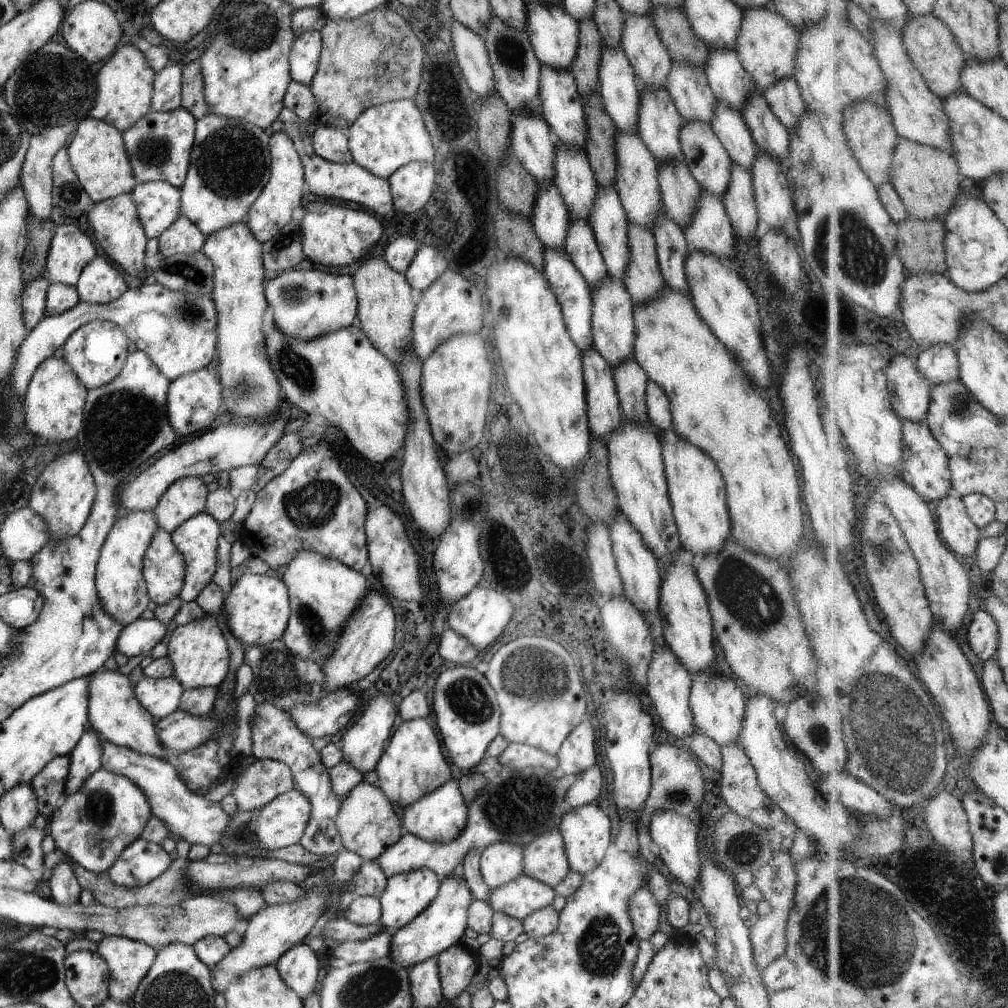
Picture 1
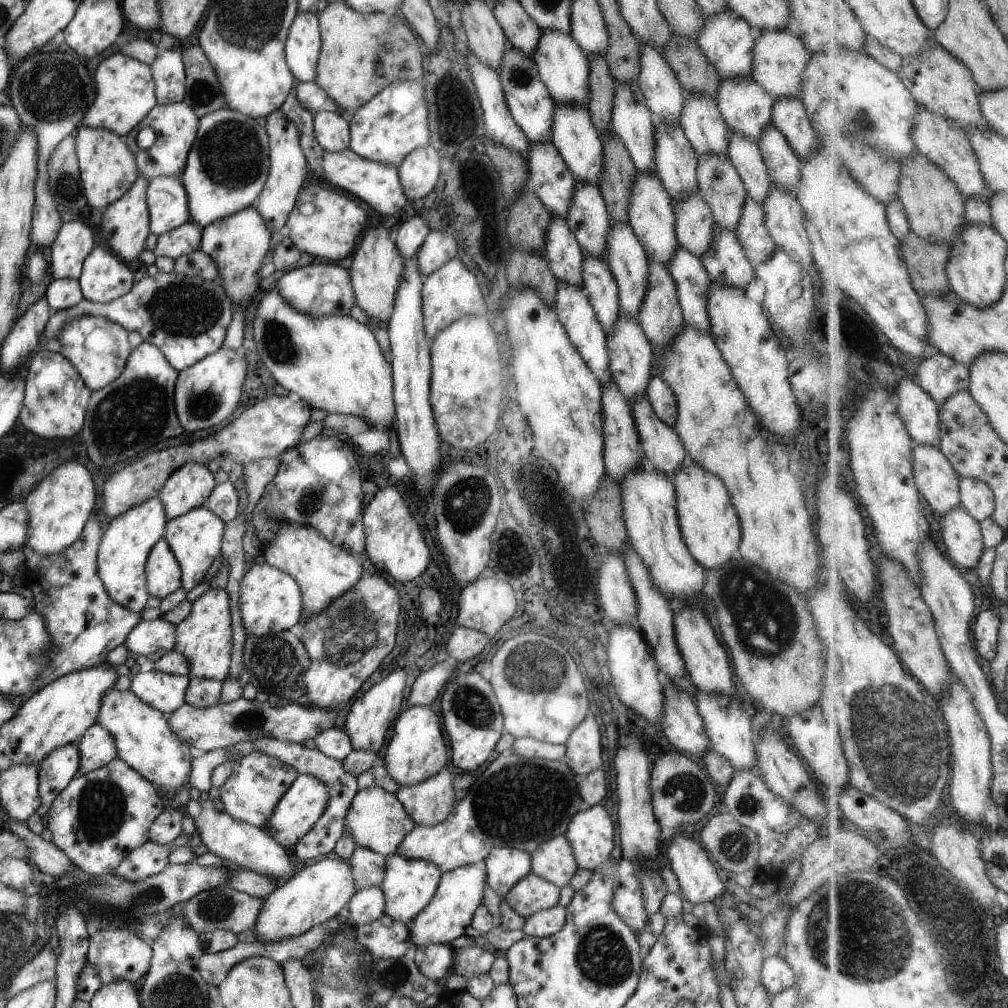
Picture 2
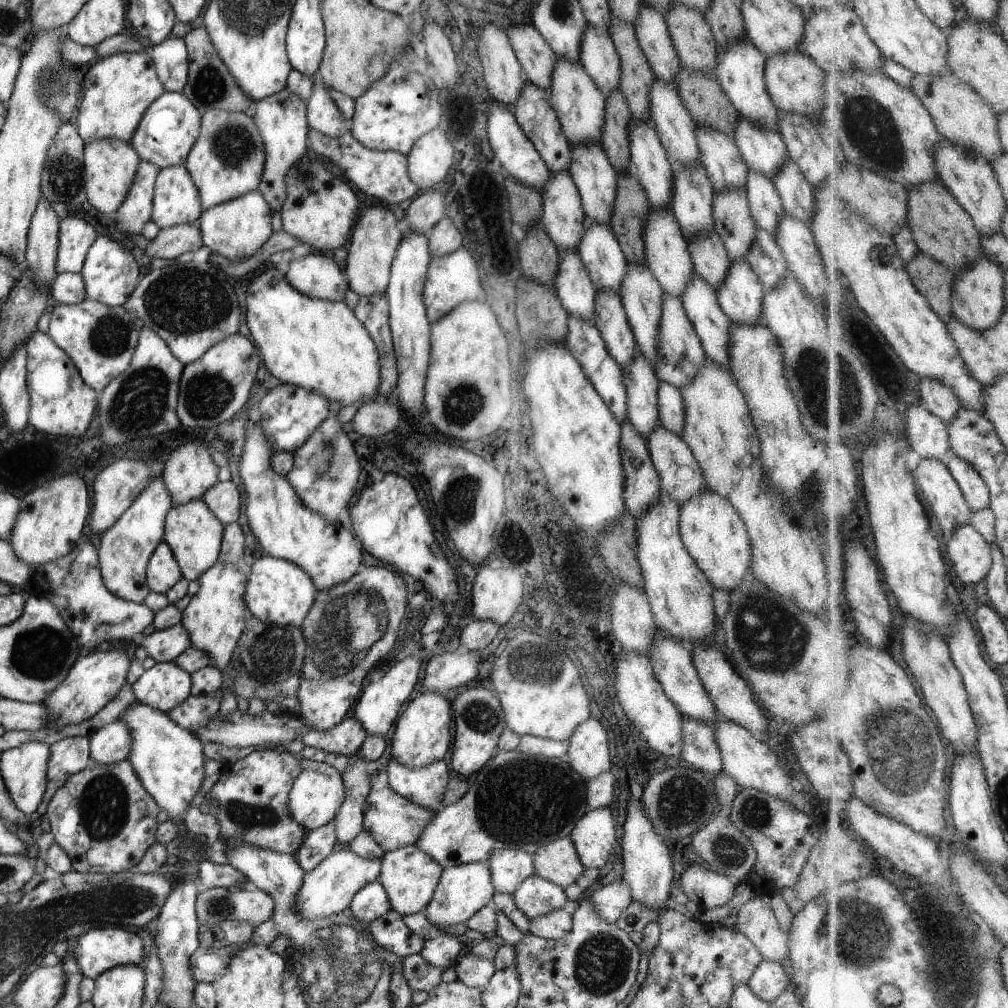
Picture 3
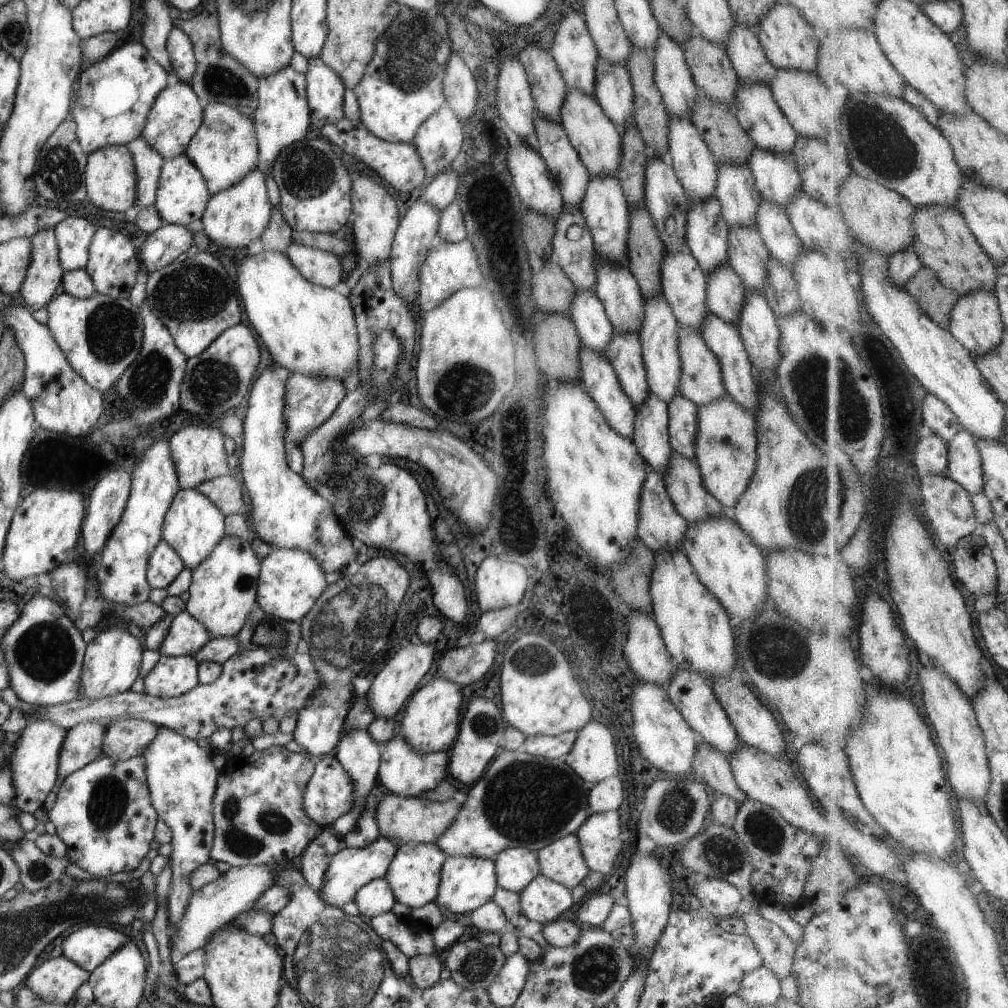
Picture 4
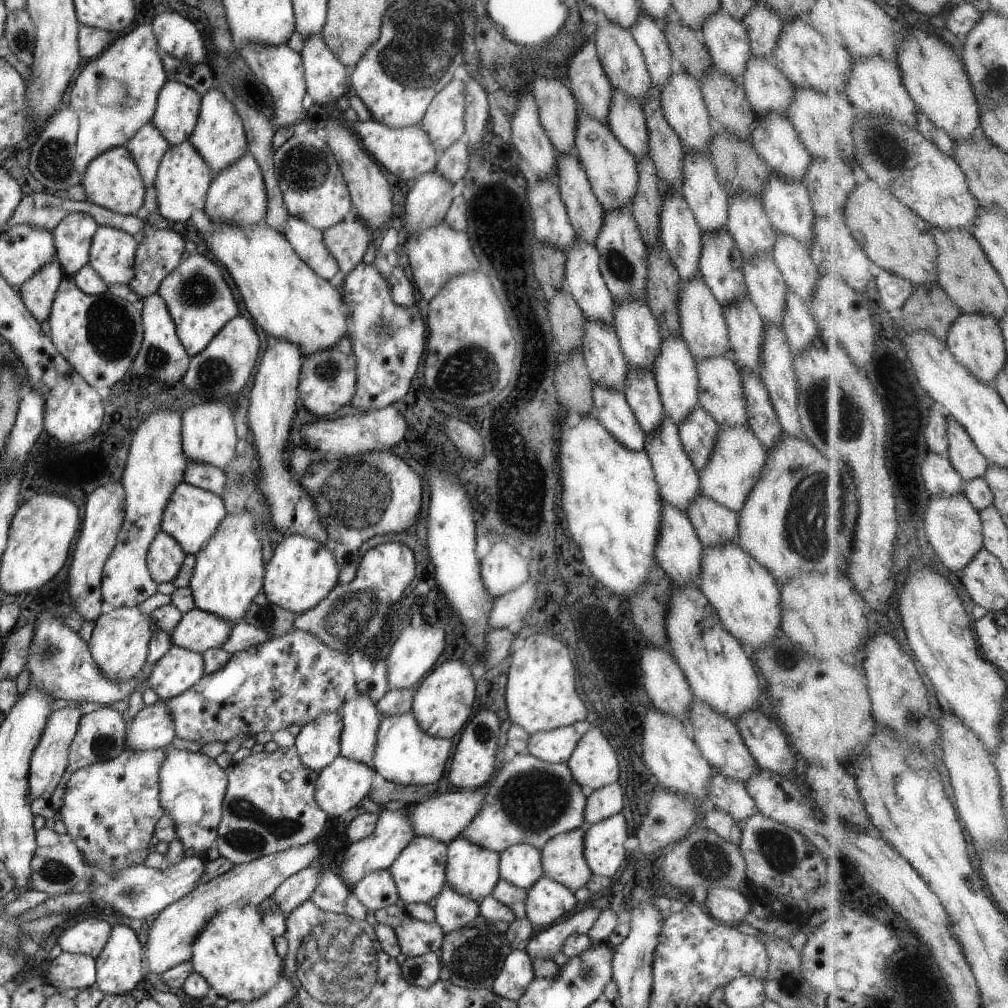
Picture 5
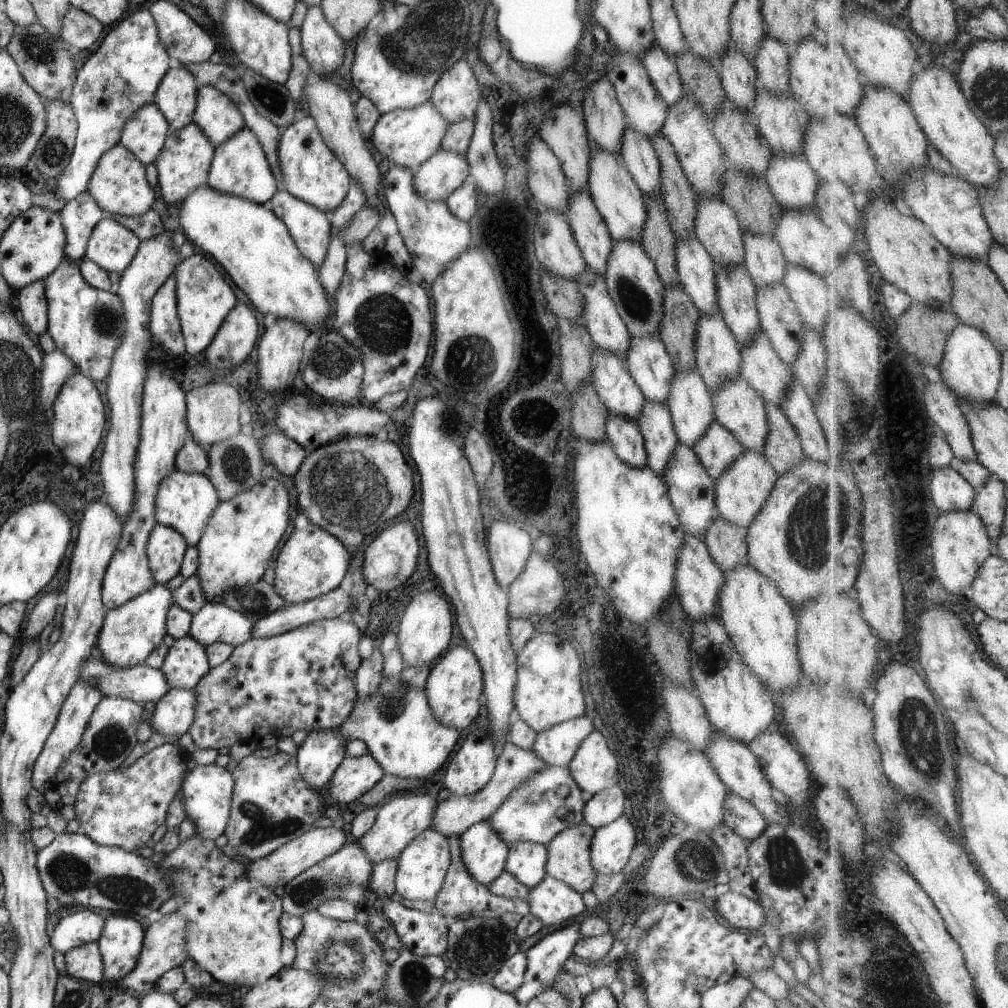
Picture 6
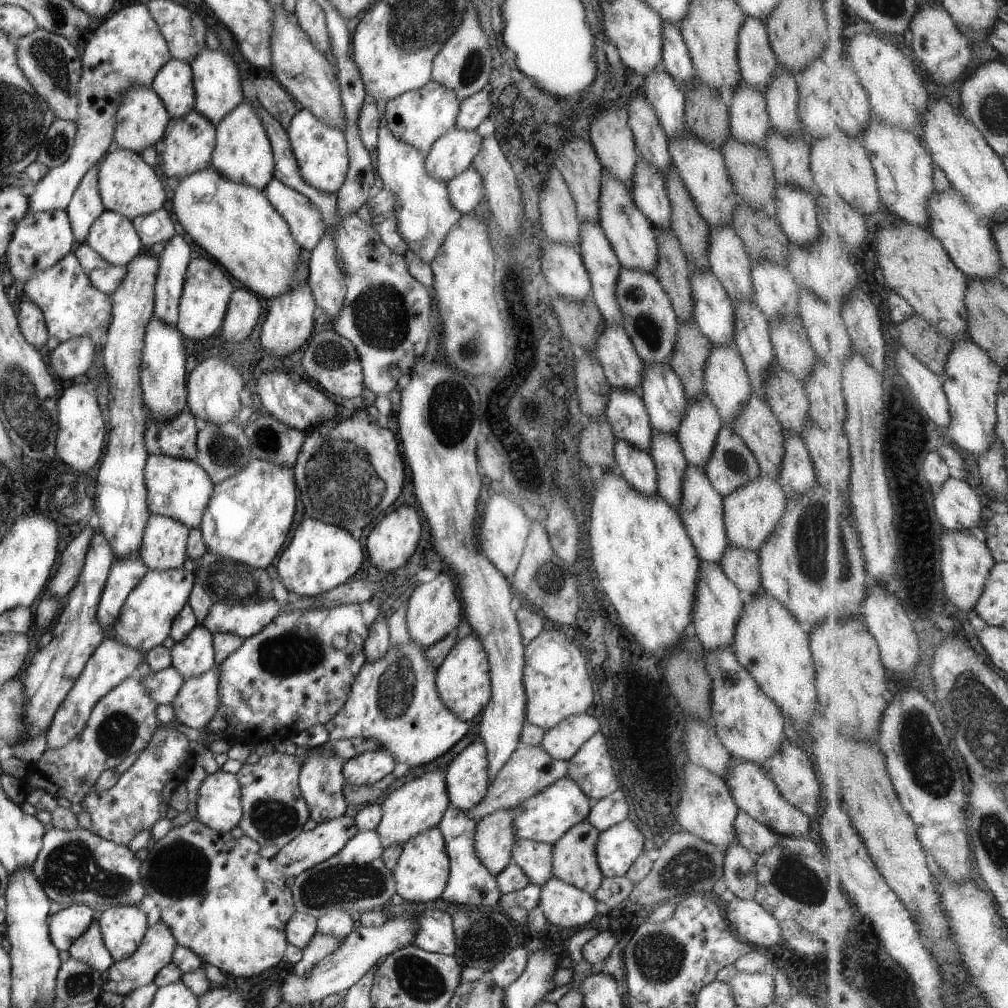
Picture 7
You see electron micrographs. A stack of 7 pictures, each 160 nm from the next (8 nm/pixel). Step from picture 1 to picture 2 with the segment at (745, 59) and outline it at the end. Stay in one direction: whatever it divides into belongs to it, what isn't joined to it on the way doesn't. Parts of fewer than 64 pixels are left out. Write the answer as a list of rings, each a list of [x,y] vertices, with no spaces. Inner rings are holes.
[[[763,29],[754,32],[750,54],[750,76],[773,98],[799,96],[801,70],[807,64],[810,52],[806,46],[785,29]]]

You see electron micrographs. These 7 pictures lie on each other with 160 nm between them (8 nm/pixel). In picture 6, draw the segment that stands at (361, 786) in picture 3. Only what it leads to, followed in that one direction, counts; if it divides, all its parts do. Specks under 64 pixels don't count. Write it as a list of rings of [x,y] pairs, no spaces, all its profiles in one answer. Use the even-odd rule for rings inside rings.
[[[380,648],[371,652],[369,658],[361,660],[354,676],[354,690],[356,698],[367,700],[371,694],[377,692],[377,686],[382,680],[383,656]]]

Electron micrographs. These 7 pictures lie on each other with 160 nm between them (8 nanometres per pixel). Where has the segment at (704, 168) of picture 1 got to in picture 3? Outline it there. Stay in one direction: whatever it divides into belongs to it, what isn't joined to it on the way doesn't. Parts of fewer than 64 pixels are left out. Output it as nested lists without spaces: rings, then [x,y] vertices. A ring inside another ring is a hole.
[[[731,188],[731,190],[721,190],[713,196],[713,231],[725,248],[727,258],[730,262],[745,260],[745,254],[755,238],[757,229],[754,226],[753,218],[749,212],[748,201],[744,188]]]

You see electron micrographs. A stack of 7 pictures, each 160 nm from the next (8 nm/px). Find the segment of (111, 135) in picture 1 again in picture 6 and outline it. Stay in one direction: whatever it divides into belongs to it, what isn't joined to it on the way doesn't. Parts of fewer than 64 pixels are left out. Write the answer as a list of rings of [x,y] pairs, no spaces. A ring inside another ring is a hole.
[[[119,144],[109,148],[95,164],[88,182],[88,192],[101,210],[113,216],[140,216],[152,208],[154,193],[145,176],[146,167]]]

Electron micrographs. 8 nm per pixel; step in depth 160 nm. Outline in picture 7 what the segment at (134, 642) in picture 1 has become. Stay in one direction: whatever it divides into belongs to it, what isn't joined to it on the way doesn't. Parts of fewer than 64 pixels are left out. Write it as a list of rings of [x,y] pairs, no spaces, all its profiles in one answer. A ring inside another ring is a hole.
[[[259,598],[251,605],[211,604],[203,624],[211,632],[229,632],[239,638],[250,638],[267,626],[279,614],[278,603],[273,598]]]

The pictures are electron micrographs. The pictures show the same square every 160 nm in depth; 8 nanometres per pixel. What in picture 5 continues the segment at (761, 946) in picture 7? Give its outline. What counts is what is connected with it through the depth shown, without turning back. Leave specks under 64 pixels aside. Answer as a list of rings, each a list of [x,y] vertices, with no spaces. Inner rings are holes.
[[[709,888],[703,907],[713,919],[727,925],[743,923],[750,908],[740,892],[727,888]]]

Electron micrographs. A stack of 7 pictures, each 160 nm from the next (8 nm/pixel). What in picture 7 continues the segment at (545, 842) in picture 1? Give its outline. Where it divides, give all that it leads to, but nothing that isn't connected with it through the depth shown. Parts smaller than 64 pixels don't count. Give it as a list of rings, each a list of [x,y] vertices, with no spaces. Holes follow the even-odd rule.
[[[586,819],[575,826],[571,826],[555,844],[552,845],[552,870],[554,878],[583,890],[586,894],[593,895],[599,884],[603,881],[601,870],[597,866],[595,844],[598,835],[597,828],[594,828]]]

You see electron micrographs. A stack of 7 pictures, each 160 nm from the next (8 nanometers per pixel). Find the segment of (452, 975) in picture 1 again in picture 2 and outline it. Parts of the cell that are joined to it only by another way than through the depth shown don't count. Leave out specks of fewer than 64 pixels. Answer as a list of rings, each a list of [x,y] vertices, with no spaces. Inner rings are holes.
[[[463,947],[452,948],[452,966],[450,972],[459,974],[464,979],[482,975],[491,968],[491,963],[495,960],[491,947]]]

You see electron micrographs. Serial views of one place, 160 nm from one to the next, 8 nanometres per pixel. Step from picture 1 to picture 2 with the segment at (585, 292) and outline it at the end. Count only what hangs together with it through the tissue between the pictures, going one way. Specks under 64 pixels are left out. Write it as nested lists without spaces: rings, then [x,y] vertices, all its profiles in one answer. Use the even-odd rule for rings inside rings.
[[[563,281],[557,282],[553,309],[561,326],[563,326],[563,330],[565,330],[569,342],[572,342],[573,348],[579,353],[593,376],[597,377],[601,385],[613,383],[611,371],[608,367],[605,332],[596,319],[582,286],[564,283]]]

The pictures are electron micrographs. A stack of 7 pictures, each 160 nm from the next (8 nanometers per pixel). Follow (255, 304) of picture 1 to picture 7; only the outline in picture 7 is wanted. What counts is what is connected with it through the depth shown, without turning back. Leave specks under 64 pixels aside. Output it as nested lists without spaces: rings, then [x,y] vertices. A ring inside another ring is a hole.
[[[243,97],[229,114],[225,114],[221,122],[215,124],[214,130],[215,145],[211,152],[210,166],[231,182],[241,182],[257,190],[263,190],[272,178],[273,156],[257,108]]]

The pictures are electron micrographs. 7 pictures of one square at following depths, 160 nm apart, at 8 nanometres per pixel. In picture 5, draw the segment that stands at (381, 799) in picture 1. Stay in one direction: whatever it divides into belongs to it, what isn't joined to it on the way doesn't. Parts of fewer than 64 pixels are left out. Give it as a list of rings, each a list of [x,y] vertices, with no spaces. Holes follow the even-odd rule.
[[[489,781],[477,789],[459,790],[451,794],[439,794],[424,802],[415,805],[405,806],[407,816],[411,820],[411,830],[413,835],[433,838],[439,842],[449,843],[459,836],[459,832],[475,818],[479,808],[483,806],[483,796],[489,788]]]

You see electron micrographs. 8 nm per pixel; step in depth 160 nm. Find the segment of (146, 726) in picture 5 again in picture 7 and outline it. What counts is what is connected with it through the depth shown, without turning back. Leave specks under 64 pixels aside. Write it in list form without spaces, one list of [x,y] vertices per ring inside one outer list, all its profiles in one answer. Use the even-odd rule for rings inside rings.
[[[217,665],[199,676],[185,679],[171,700],[175,718],[181,725],[203,731],[207,722],[213,718],[219,704],[219,676],[215,668]]]

